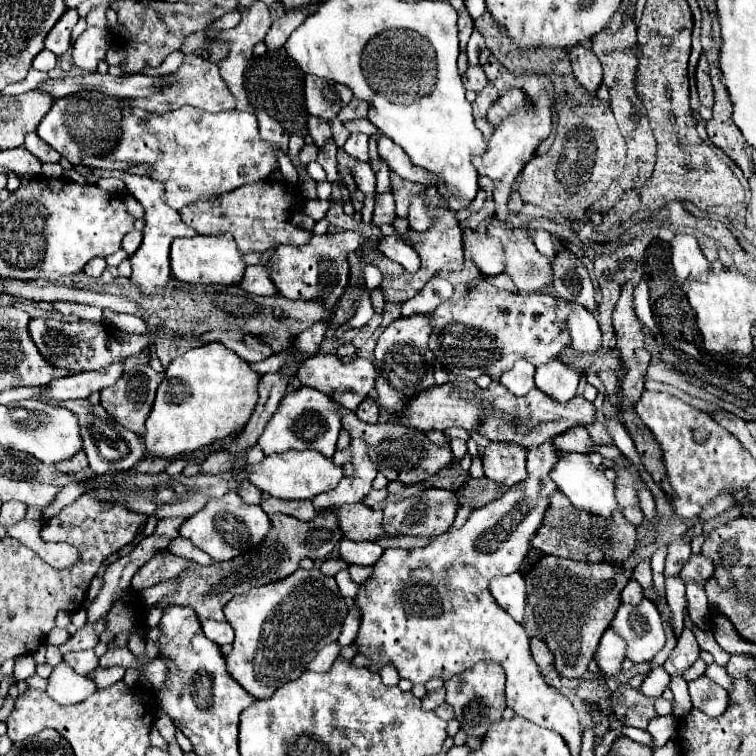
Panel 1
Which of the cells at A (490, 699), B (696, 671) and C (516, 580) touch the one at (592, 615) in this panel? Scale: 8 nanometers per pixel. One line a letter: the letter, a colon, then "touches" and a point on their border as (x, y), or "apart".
A: apart
B: apart
C: touches (525, 589)

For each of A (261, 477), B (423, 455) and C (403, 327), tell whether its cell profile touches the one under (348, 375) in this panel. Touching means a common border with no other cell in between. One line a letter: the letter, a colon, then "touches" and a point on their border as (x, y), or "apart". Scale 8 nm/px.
A: apart
B: touches (344, 405)
C: touches (375, 376)

